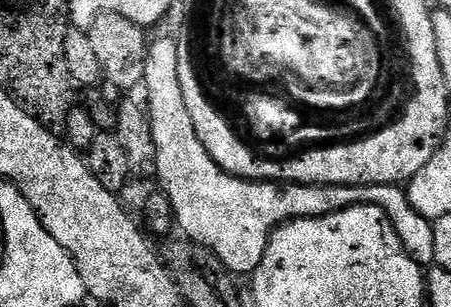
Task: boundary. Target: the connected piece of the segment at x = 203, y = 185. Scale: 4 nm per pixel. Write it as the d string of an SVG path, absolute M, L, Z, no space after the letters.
M174 37L159 38L147 47L147 63L142 85L147 86L147 102L149 117L152 124L153 138L157 146L157 182L160 182L162 193L169 196L175 213L174 221L184 230L186 237L199 243L205 249L213 251L221 259L223 265L232 275L250 276L267 251L271 233L285 222L293 218L320 218L333 212L348 210L350 206L376 206L389 216L397 236L403 242L405 252L414 262L424 268L430 267L435 261L433 256L433 222L432 219L421 216L417 208L409 200L406 189L396 184L373 184L372 186L310 186L296 182L248 182L246 178L234 178L226 174L205 152L205 144L197 136L193 128L193 120L189 116L189 108L185 108L185 96L181 92L181 80L177 72L179 63L179 43Z

